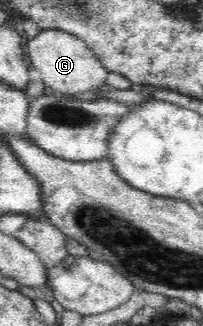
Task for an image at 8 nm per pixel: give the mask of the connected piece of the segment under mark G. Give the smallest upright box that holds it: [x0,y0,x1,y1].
[26,29,108,97]

